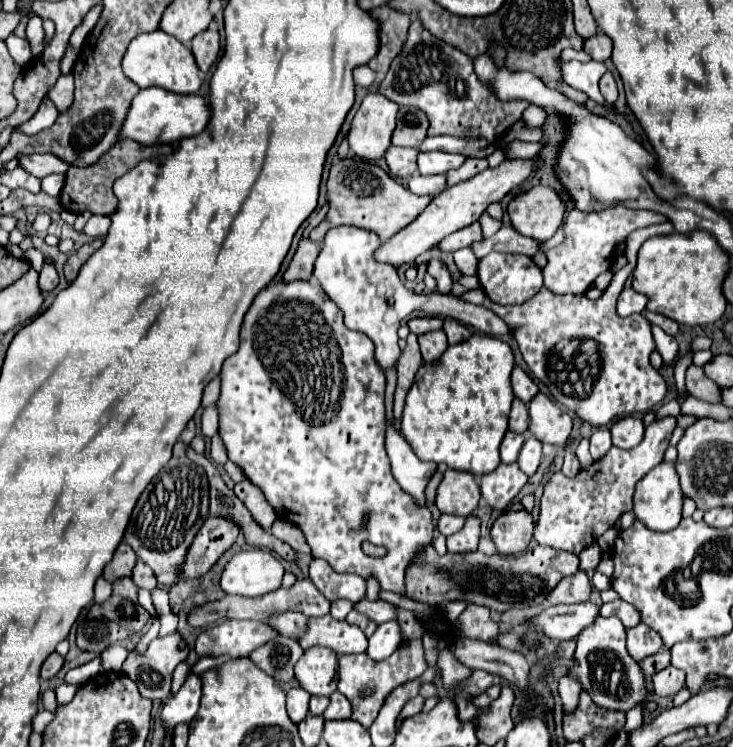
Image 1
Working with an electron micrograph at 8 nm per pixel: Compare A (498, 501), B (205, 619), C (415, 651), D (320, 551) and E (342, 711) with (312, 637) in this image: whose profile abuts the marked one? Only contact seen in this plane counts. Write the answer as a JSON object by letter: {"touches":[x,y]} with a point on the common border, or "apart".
{"A":"apart","B":{"touches":[318,616]},"C":{"touches":[351,653]},"D":"apart","E":"apart"}

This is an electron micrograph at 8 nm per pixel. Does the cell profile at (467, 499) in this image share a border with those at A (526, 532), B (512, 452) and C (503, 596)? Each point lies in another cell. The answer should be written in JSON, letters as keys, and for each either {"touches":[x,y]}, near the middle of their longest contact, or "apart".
{"A":"apart","B":"apart","C":"apart"}

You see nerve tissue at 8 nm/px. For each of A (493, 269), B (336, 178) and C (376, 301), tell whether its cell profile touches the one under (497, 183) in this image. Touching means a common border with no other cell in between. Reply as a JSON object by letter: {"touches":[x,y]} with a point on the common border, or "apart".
{"A":"apart","B":{"touches":[411,221]},"C":{"touches":[384,261]}}

